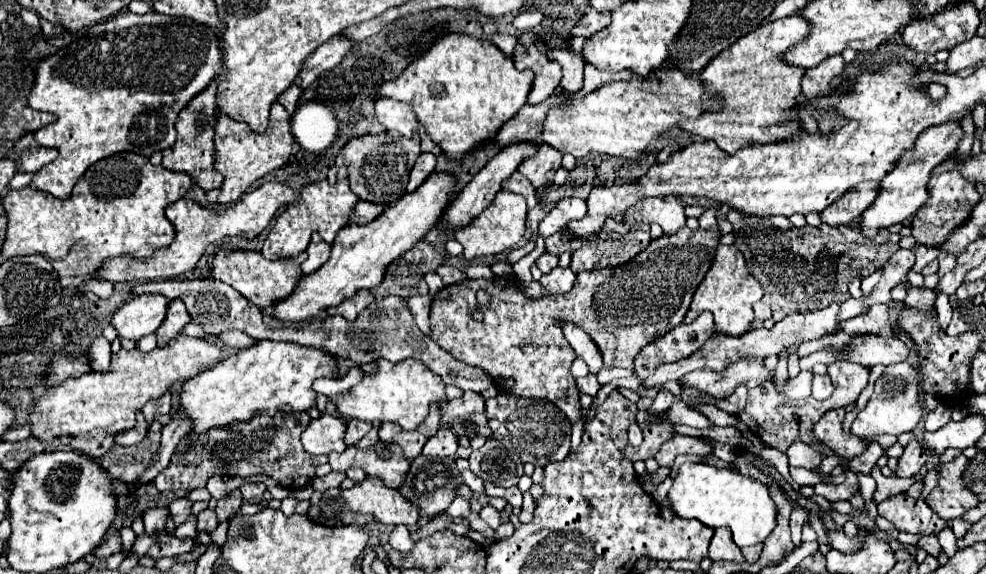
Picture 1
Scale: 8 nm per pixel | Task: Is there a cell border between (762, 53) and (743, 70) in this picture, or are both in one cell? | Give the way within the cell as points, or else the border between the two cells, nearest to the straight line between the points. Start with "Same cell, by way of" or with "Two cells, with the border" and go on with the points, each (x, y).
Same cell, by way of (752, 62)

